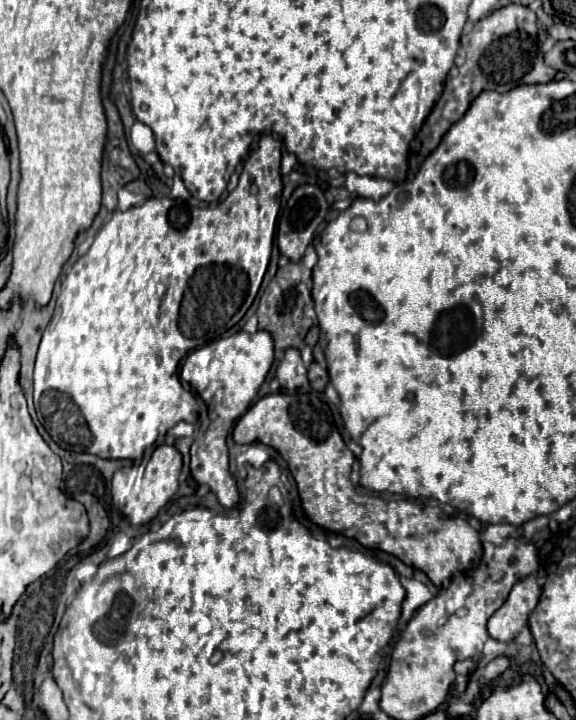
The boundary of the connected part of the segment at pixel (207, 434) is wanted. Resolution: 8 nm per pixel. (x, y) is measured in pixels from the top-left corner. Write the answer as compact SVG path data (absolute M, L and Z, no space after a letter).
M239 331L235 335L219 338L189 353L183 363L181 379L187 381L199 397L206 394L206 398L211 398L208 409L209 429L201 431L190 448L190 473L197 483L211 487L223 507L235 507L240 501L236 481L229 473L227 435L237 419L249 409L271 365L273 337L267 331L257 331L255 335Z

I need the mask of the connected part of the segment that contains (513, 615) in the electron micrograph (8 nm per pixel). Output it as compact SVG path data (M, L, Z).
M533 575L517 581L505 603L489 617L489 635L497 641L511 641L527 623L527 617L535 609L539 595L541 587Z

